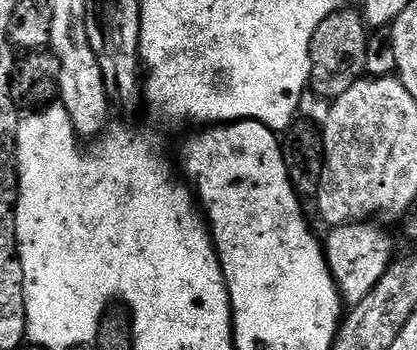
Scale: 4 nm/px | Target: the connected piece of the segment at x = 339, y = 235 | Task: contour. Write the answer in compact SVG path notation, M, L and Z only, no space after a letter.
M378 223L336 225L329 232L326 241L324 237L326 268L330 270L334 283L338 286L338 296L347 306L356 306L360 299L364 299L364 295L374 290L376 283L388 271L395 256L394 241Z

